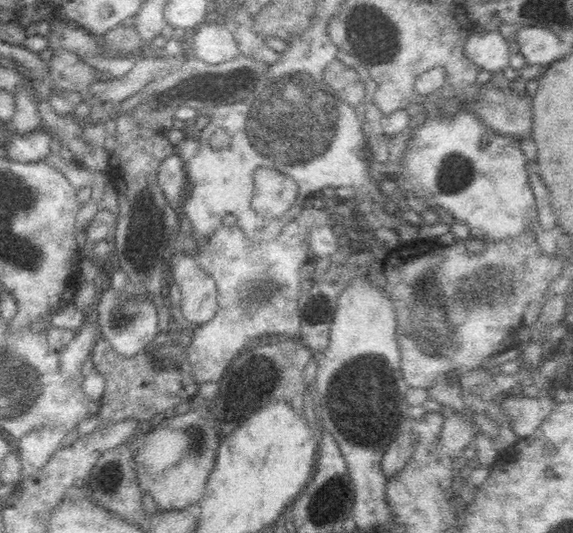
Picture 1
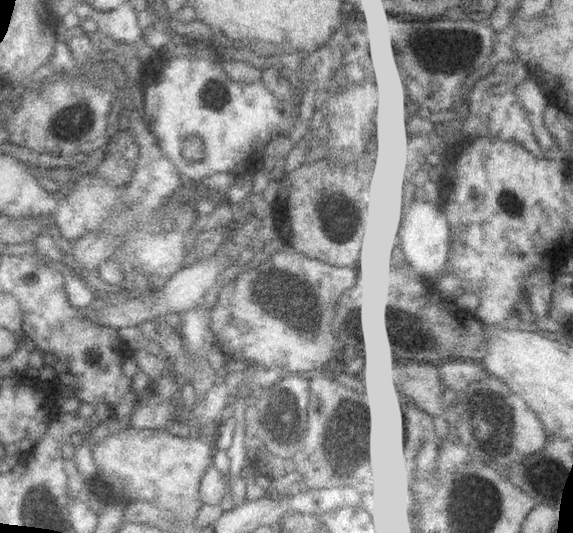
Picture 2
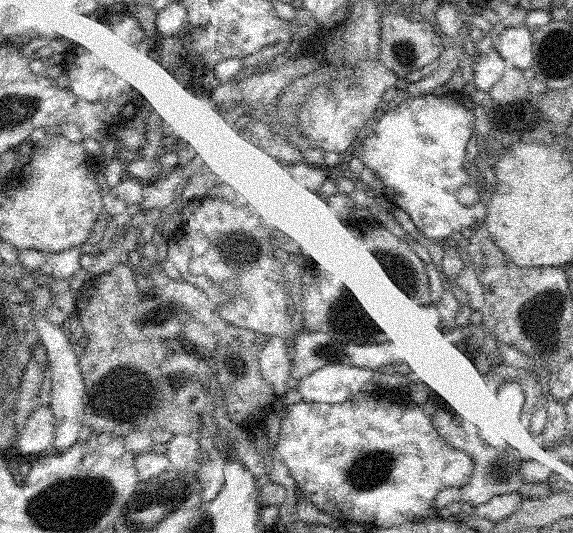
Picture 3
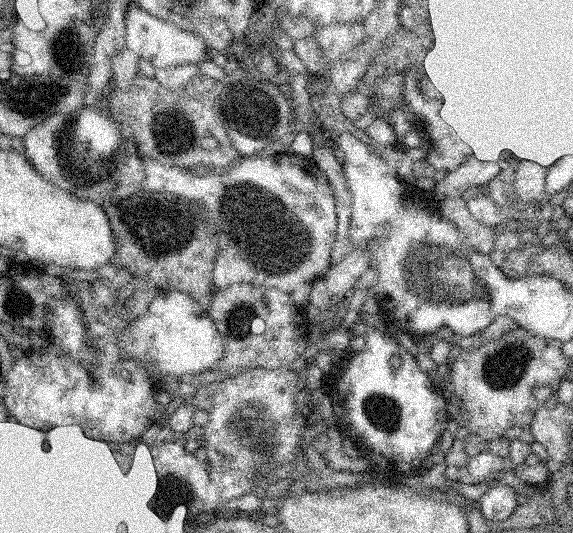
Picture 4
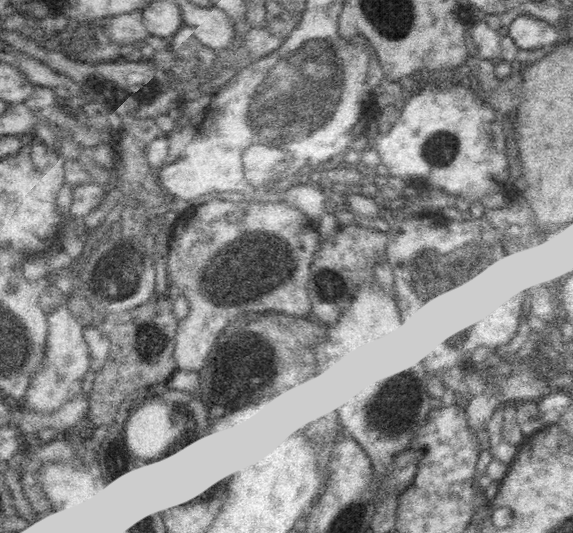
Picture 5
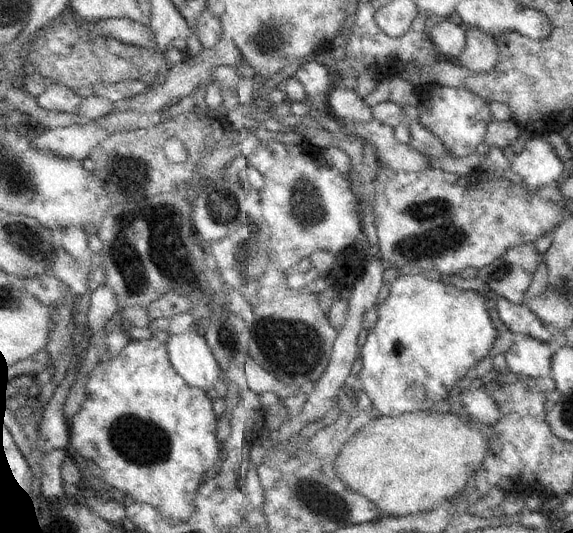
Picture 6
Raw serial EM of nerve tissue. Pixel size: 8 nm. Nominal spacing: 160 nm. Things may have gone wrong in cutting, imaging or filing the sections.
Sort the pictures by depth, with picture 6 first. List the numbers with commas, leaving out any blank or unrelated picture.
6, 3, 2, 4, 5, 1

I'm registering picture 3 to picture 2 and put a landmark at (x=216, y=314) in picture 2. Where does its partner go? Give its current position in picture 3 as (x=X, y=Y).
(x=205, y=214)

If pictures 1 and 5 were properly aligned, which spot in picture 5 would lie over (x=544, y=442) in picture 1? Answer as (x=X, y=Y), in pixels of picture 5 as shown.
(x=556, y=432)

